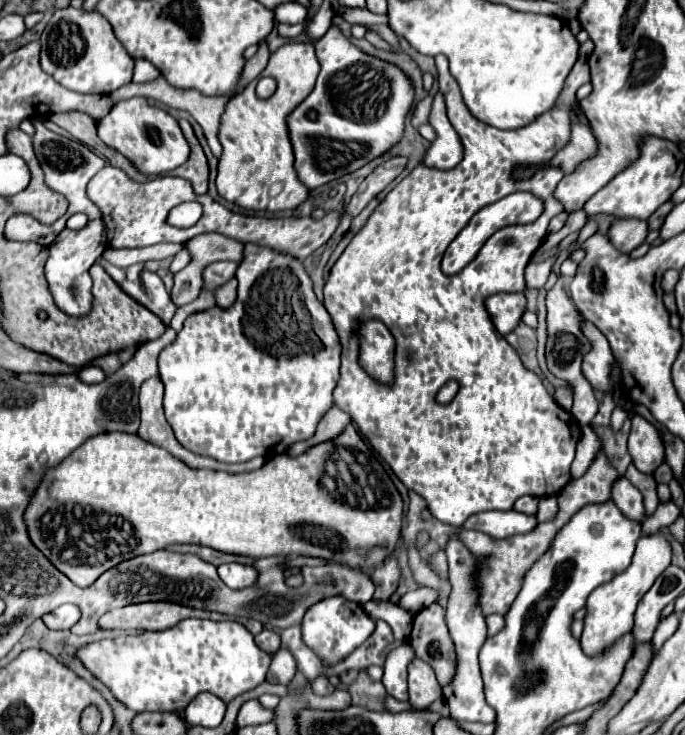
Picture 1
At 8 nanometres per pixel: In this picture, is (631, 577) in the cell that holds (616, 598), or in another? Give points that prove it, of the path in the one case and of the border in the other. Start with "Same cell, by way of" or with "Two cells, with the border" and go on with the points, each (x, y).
Same cell, by way of (623, 594)

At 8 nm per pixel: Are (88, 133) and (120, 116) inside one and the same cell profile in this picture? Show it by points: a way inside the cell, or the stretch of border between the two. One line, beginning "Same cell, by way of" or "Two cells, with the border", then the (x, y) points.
Two cells, with the border (97, 122), (98, 136), (105, 145), (122, 153), (143, 174), (161, 175)

